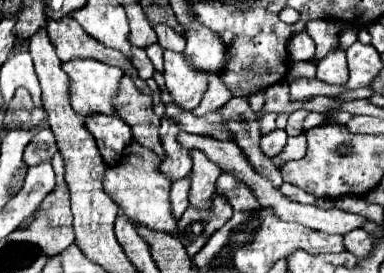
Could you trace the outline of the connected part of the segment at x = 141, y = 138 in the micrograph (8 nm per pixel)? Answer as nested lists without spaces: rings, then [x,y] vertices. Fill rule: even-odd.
[[[123,76],[119,84],[119,94],[113,100],[119,112],[119,118],[131,126],[133,138],[141,146],[153,150],[159,158],[165,158],[167,154],[159,138],[161,118],[153,112],[153,108],[147,108],[147,102],[151,102],[151,96],[135,88],[135,82],[129,76]]]

